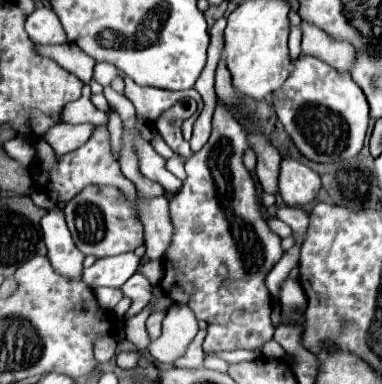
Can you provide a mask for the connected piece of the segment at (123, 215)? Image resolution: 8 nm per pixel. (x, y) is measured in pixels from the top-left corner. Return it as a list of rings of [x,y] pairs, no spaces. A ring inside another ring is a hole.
[[[88,186],[64,206],[64,216],[74,244],[84,256],[114,256],[132,252],[142,244],[142,226],[132,210],[132,204],[116,188]]]

